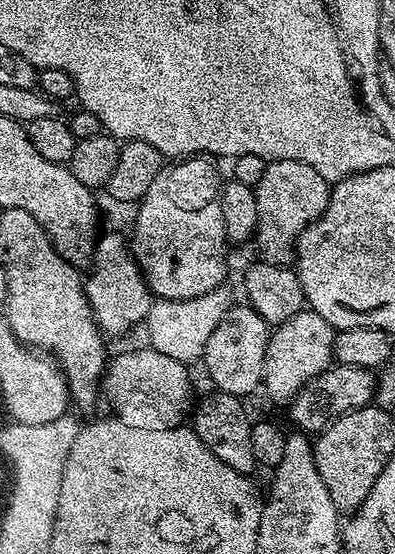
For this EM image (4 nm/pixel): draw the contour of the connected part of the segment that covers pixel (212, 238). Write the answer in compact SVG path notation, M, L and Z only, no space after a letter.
M184 157L179 161L169 162L158 173L158 177L154 177L150 189L146 189L143 199L135 208L136 224L132 227L132 235L130 234L130 246L148 288L156 299L202 297L225 282L228 255L224 250L229 250L230 244L222 221L222 178L220 179L212 163L215 162L204 157Z

